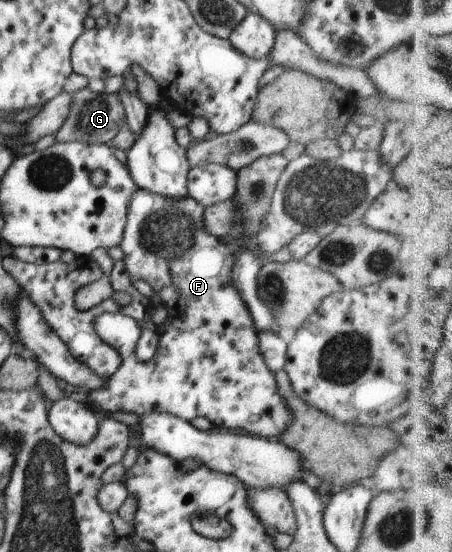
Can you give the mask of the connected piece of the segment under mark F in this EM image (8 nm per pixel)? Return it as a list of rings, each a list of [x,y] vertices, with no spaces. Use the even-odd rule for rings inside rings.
[[[138,189],[127,206],[126,226],[120,249],[123,264],[129,278],[138,278],[149,284],[161,298],[168,312],[170,326],[162,329],[157,354],[146,362],[136,360],[135,347],[140,337],[140,328],[130,316],[120,312],[101,314],[95,319],[95,331],[105,344],[115,348],[122,358],[117,372],[95,392],[88,392],[85,404],[99,418],[111,418],[113,413],[135,413],[139,416],[150,412],[163,412],[193,420],[205,416],[217,428],[245,430],[253,436],[273,440],[273,436],[285,432],[293,416],[279,394],[276,375],[269,370],[263,355],[259,352],[259,337],[255,324],[251,322],[249,308],[245,306],[239,290],[231,286],[229,270],[235,264],[235,252],[229,245],[221,244],[215,236],[209,235],[205,226],[204,207],[191,196],[174,200],[153,192]]]

